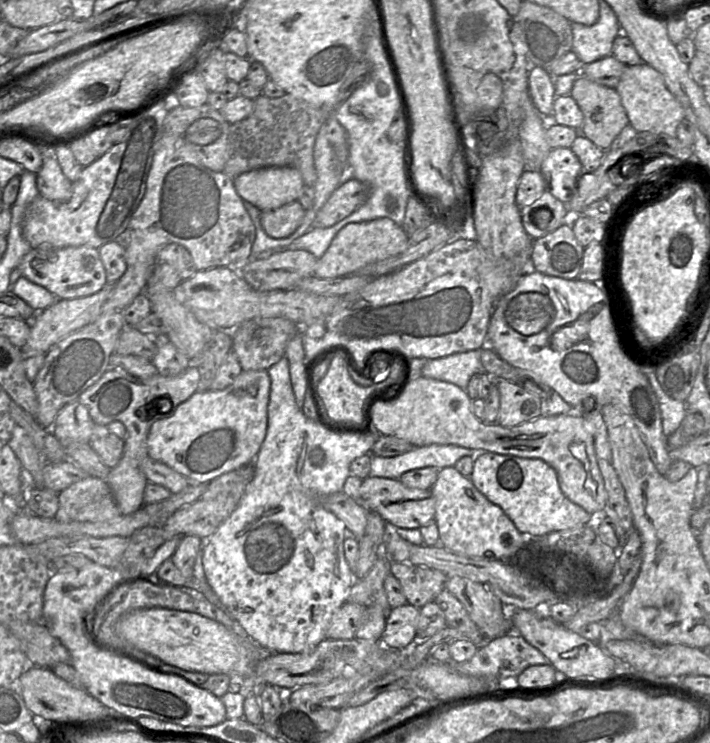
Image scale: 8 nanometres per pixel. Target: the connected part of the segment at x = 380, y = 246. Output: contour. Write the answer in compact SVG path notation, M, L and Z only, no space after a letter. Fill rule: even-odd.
M388 218L351 223L337 233L325 254L318 259L314 276L333 279L352 275L368 264L401 254L407 245L408 234Z

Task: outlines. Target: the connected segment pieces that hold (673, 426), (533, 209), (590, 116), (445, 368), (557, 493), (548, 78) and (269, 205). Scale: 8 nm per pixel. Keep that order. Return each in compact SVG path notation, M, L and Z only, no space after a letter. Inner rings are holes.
M641 367L642 372L647 376L648 381L657 397L664 435L673 433L681 424L686 415L686 403L673 399L667 395L659 384L654 368Z
M548 190L533 203L521 207L520 214L523 227L533 240L552 233L563 224L573 225L568 206Z
M580 76L569 95L583 113L580 133L600 149L609 150L614 138L629 124L615 88L602 86Z
M480 350L454 353L429 359L422 368L424 377L452 383L463 390L476 373L485 373L480 360Z
M478 453L470 475L474 486L499 506L519 532L529 538L586 525L592 515L562 493L556 471L540 459L497 453Z
M536 66L528 74L529 95L535 107L545 116L551 117L556 98L552 75Z
M267 167L244 172L233 179L243 201L268 211L297 201L304 182L300 171L293 167Z

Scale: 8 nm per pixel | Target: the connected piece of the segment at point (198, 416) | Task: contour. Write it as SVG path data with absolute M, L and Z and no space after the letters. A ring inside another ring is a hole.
M242 370L234 382L223 390L197 391L180 404L171 417L152 424L147 438L148 456L168 465L189 481L201 483L209 483L222 474L253 463L267 432L270 386L267 370Z

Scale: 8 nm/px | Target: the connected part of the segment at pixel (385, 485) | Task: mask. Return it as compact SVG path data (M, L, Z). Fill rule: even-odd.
M369 476L362 482L358 502L368 511L377 512L388 525L393 525L396 528L420 529L435 519L435 500L431 490L408 488L399 479Z

